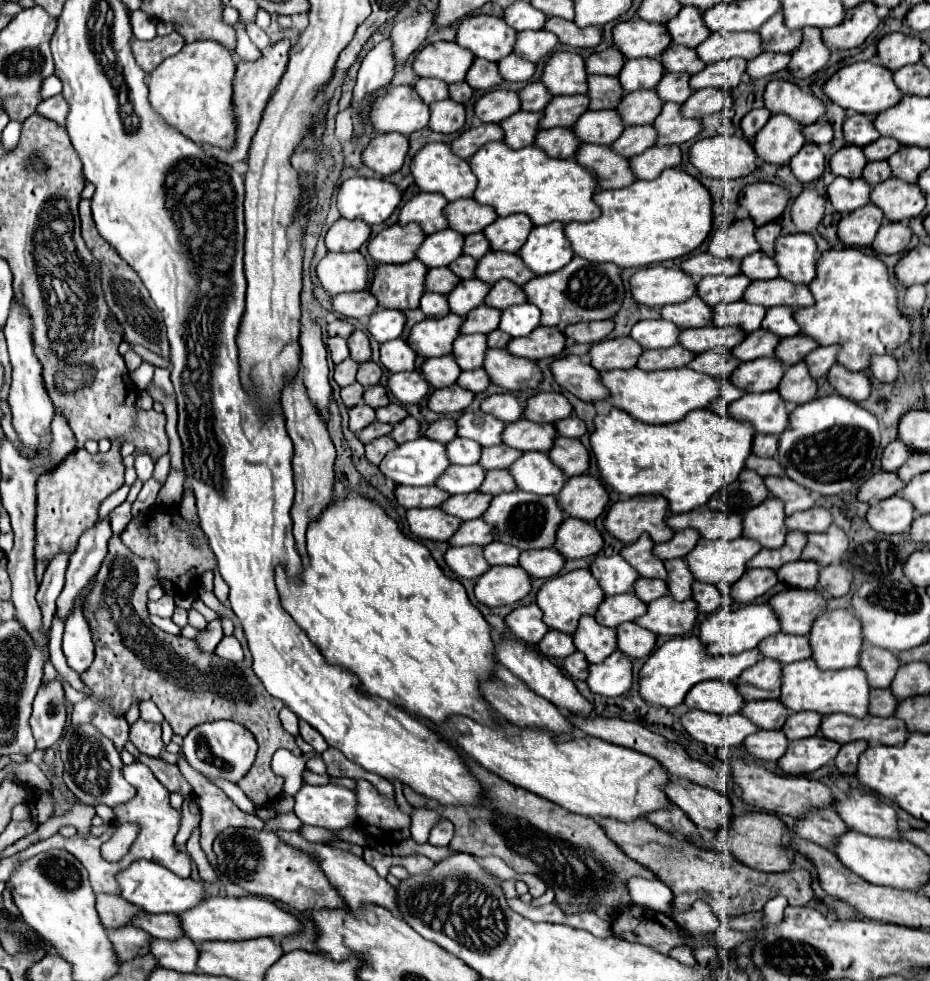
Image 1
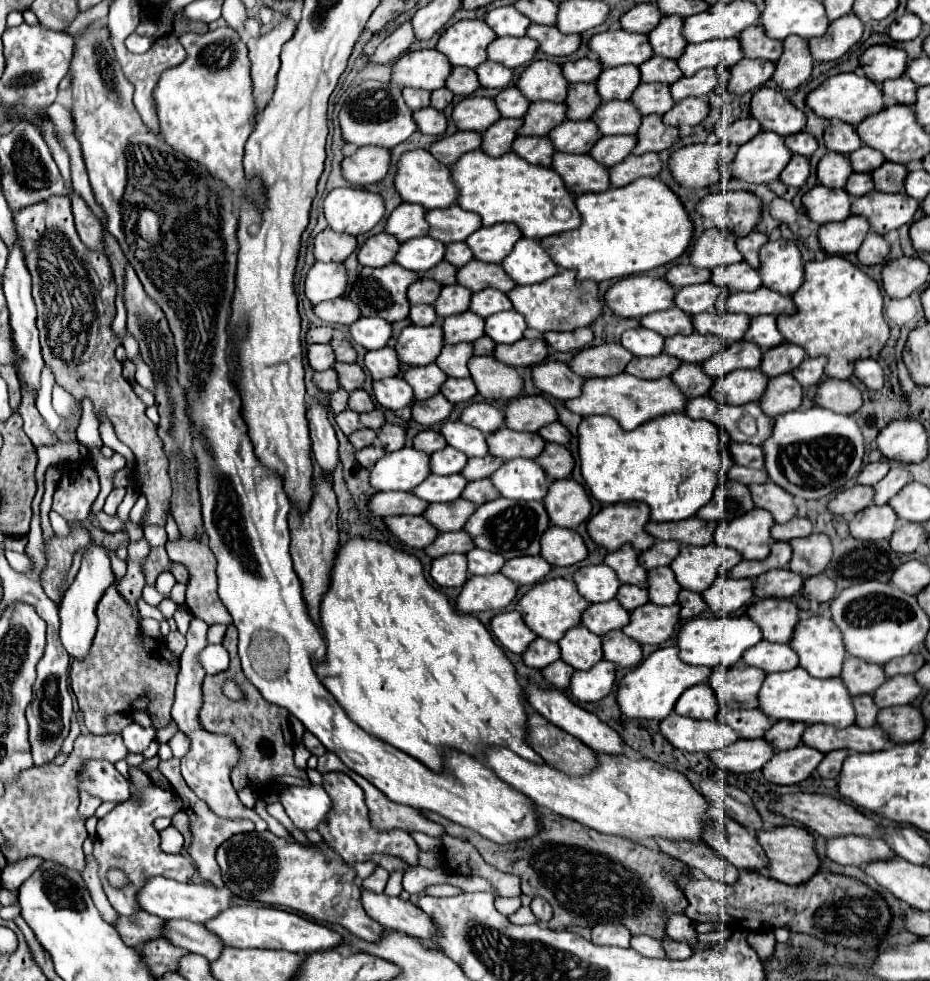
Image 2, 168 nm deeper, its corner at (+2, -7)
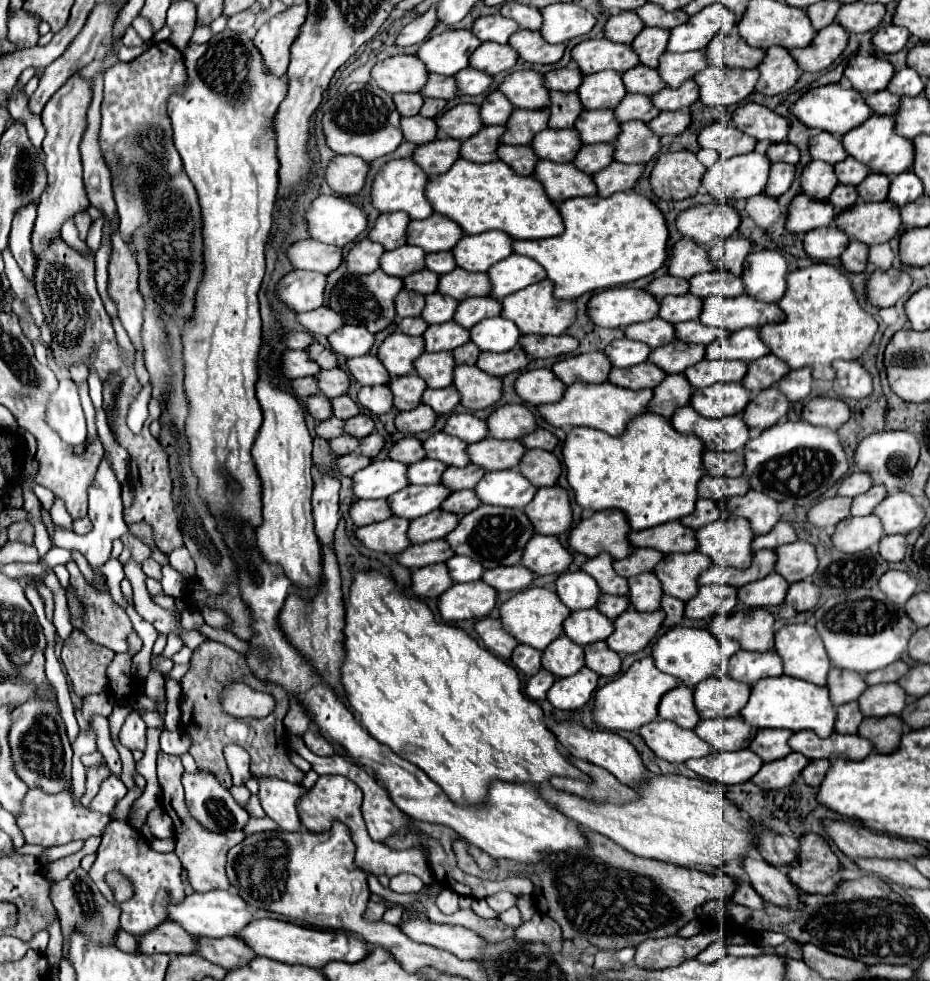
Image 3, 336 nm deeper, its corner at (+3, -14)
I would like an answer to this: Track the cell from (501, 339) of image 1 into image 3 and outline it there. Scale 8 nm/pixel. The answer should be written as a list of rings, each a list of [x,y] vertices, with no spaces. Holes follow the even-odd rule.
[[[467,342],[465,346],[459,346],[457,350],[453,350],[453,356],[455,356],[457,364],[475,364],[479,354],[481,354],[481,350],[473,342]]]

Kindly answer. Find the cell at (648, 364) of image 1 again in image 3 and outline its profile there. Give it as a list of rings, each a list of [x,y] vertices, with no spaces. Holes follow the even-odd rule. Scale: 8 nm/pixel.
[[[641,362],[633,368],[613,368],[613,372],[609,374],[609,382],[629,390],[641,390],[659,386],[665,376],[665,370],[661,370],[653,362]]]

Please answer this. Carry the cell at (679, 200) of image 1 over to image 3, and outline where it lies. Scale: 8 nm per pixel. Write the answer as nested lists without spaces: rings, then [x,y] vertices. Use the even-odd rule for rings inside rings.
[[[633,190],[619,192],[609,198],[589,196],[589,198],[569,198],[559,206],[559,212],[565,220],[565,232],[561,236],[545,240],[515,240],[513,252],[537,260],[545,270],[547,278],[555,284],[557,298],[579,298],[585,292],[621,286],[639,278],[645,278],[659,270],[667,260],[667,240],[669,228],[663,212],[643,194]]]

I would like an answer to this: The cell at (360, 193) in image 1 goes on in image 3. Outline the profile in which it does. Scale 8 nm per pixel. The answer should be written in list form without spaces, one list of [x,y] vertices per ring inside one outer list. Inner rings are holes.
[[[319,196],[307,212],[307,226],[311,238],[345,246],[367,230],[367,214],[343,196]]]

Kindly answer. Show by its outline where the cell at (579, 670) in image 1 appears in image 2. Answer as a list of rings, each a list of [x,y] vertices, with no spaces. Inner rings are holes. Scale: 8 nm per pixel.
[[[560,659],[550,663],[542,675],[544,675],[544,681],[550,683],[554,689],[558,691],[566,691],[568,689],[568,683],[570,683],[570,675],[574,673],[574,669],[568,665],[568,663],[562,663]]]

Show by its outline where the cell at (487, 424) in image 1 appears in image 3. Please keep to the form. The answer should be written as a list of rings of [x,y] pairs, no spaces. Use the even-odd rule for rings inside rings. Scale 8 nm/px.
[[[437,432],[437,434],[431,434],[429,440],[425,440],[423,444],[425,444],[427,458],[441,460],[447,466],[457,466],[457,468],[463,468],[469,464],[469,454],[467,454],[469,444],[463,442],[461,438],[453,438],[449,434]]]

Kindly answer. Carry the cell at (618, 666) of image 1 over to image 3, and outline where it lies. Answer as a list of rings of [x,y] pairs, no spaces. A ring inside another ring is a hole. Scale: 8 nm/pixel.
[[[583,668],[575,676],[559,678],[551,686],[547,700],[559,710],[577,710],[593,698],[597,690],[597,682],[599,682],[599,674],[589,668]]]

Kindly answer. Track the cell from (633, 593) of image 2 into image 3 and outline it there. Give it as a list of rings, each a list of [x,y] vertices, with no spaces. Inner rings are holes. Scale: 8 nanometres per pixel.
[[[603,594],[601,602],[597,602],[597,608],[607,618],[611,618],[611,620],[615,620],[617,616],[621,616],[629,606],[631,606],[631,602],[629,602],[627,596],[609,596],[609,594]]]

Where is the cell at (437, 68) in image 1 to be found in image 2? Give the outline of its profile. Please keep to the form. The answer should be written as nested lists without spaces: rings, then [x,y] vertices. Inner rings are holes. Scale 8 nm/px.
[[[436,49],[408,51],[392,63],[392,83],[426,91],[442,89],[450,67],[446,57]]]

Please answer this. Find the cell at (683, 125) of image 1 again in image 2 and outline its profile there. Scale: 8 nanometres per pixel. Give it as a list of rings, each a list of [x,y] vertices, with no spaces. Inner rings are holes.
[[[646,115],[646,117],[642,117],[636,139],[638,139],[638,143],[632,149],[634,155],[642,155],[648,151],[660,153],[660,151],[672,147],[680,139],[680,133],[676,127],[664,125],[660,115]]]

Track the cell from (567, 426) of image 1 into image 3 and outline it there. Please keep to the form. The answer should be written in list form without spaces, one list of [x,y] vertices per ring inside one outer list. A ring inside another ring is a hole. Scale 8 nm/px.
[[[539,428],[539,430],[531,432],[531,434],[527,434],[525,438],[521,438],[521,442],[527,448],[543,448],[543,450],[549,450],[551,452],[559,444],[559,438],[555,434],[551,434],[549,430]]]

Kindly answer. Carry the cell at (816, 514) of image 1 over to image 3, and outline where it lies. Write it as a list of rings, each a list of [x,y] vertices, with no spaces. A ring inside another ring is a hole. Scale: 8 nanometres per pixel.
[[[779,522],[769,534],[763,534],[763,536],[757,536],[753,540],[753,550],[761,550],[761,548],[771,548],[775,550],[777,546],[781,544],[789,544],[797,540],[797,534],[795,534],[795,528],[789,524],[789,522]]]

